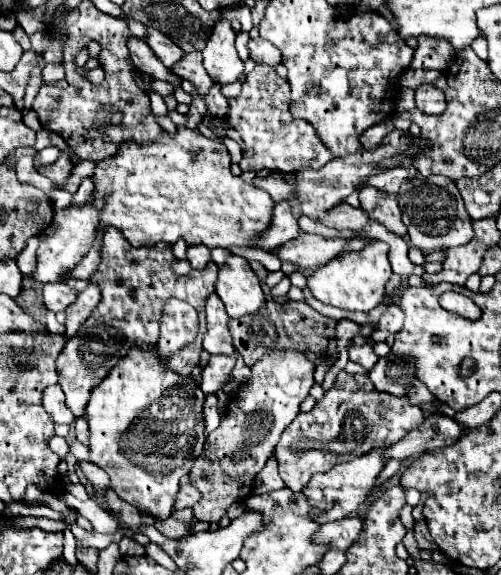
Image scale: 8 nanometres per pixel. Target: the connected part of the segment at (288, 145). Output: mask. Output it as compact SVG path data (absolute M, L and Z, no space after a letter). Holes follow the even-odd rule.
M257 65L249 75L247 81L241 87L241 93L233 99L229 99L229 111L227 121L231 129L239 131L243 139L243 159L241 169L243 171L259 171L259 169L271 169L279 173L293 173L301 167L321 169L329 159L331 153L317 137L315 129L307 125L305 121L293 119L291 123L279 123L277 121L277 100L287 100L287 108L291 101L291 89L285 79L281 79L273 67ZM273 100L273 115L269 115L269 101Z

